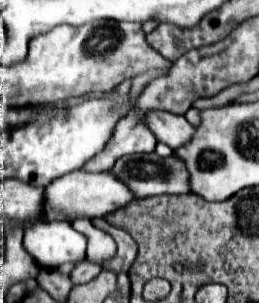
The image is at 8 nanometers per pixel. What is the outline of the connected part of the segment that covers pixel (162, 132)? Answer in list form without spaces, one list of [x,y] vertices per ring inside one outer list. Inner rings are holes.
[[[152,111],[146,115],[146,123],[150,131],[154,131],[156,139],[172,147],[174,151],[186,145],[194,137],[194,125],[186,121],[184,115],[166,113],[166,111]]]

